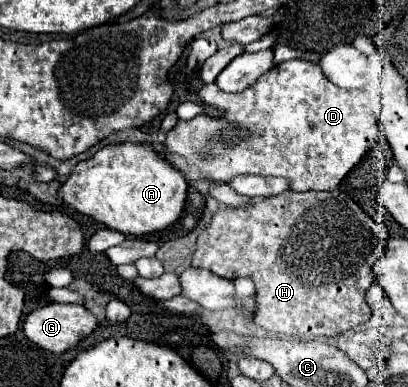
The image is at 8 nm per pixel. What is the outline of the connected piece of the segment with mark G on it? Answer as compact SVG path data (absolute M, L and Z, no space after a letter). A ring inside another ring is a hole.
M51 302L51 304L39 306L31 314L27 314L27 318L23 322L23 332L39 348L55 352L55 354L61 354L61 352L73 348L81 338L89 336L95 330L95 326L97 326L97 320L85 306Z

